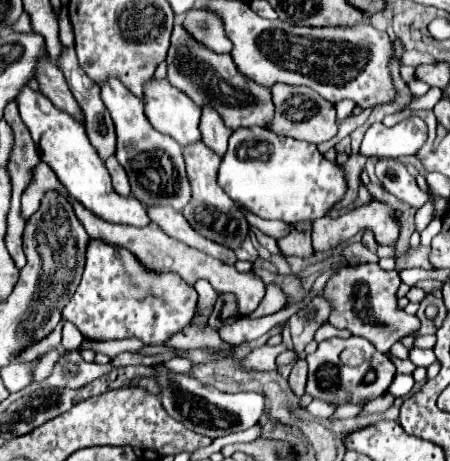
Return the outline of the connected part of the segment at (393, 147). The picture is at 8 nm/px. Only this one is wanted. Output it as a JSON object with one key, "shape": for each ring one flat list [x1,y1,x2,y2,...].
{"shape":[[412,116,386,128,382,122,372,124,365,133,360,152,366,157,398,157,416,154,428,138,424,120]]}

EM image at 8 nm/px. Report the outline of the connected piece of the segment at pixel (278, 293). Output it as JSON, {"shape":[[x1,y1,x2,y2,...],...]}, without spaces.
{"shape":[[268,284,264,300,256,308,256,312,250,314,250,318,260,318,260,316,266,316,266,314,274,314,274,312,282,310,284,306,286,306,286,294,284,294,284,290,280,286,276,286,276,284]]}

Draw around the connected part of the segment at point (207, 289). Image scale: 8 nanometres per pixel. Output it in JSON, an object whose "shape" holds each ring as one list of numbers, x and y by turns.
{"shape":[[198,280,194,285,198,293,197,311,195,317,202,315,206,308,213,308,218,300,218,293,207,280]]}

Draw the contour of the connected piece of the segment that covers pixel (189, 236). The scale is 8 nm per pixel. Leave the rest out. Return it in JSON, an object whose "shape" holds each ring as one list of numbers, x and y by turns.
{"shape":[[146,208,152,222,156,222,168,236,180,240,182,244,188,244,190,248,196,248,200,252,206,252,226,264,236,264,236,254,230,248,224,248,222,244,216,244,204,236,200,236,182,216,182,212,172,212,172,208]]}

